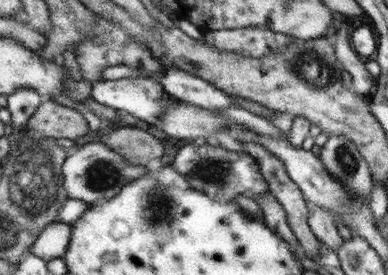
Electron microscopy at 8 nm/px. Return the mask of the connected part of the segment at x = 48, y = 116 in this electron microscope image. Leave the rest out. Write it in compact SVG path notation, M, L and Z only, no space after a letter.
M46 100L42 104L30 119L28 128L44 132L51 138L69 138L72 141L90 132L90 124L82 112L55 100Z

